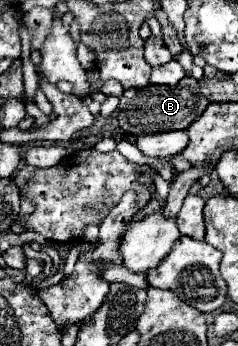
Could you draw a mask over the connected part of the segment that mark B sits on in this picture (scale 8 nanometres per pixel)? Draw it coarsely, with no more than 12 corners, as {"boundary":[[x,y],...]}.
{"boundary":[[198,80],[124,90],[126,134],[186,130],[210,102]]}

